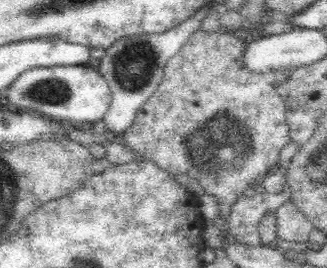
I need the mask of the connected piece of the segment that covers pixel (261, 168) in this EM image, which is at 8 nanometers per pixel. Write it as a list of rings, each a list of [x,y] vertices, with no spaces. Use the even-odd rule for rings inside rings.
[[[199,29],[187,41],[182,53],[170,58],[158,90],[140,106],[136,120],[122,135],[125,145],[139,158],[154,161],[171,175],[187,174],[198,180],[205,194],[217,198],[219,217],[223,220],[219,236],[224,240],[228,234],[230,206],[253,185],[254,180],[268,174],[278,162],[280,149],[289,144],[290,128],[284,101],[272,85],[271,78],[262,72],[246,69],[245,42],[222,29],[212,33]]]

